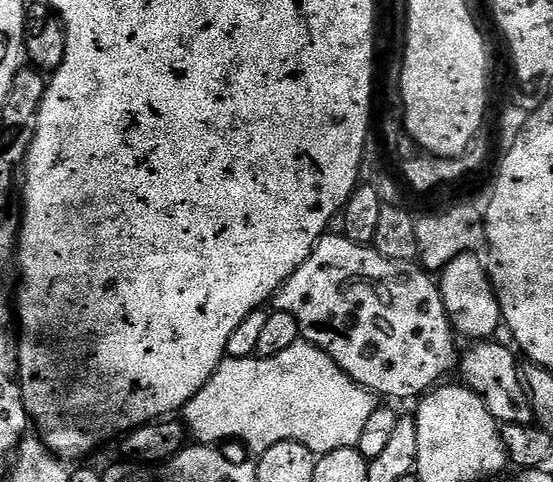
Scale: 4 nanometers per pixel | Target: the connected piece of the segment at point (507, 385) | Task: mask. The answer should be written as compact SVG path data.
M480 340L464 354L460 362L460 374L469 390L473 390L486 404L500 424L526 424L533 425L536 413L528 395L528 388L524 385L521 367L516 367L517 355L507 350L497 340Z

